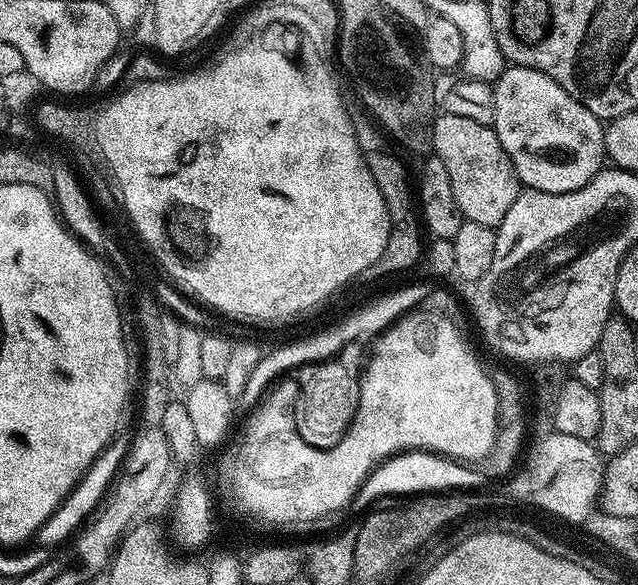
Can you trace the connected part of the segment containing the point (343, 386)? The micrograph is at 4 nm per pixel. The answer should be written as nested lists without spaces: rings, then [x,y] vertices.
[[[346,346],[331,359],[307,363],[293,372],[293,380],[298,385],[297,399],[294,401],[294,422],[297,433],[314,449],[332,448],[355,419],[366,357],[366,351],[360,347]]]

